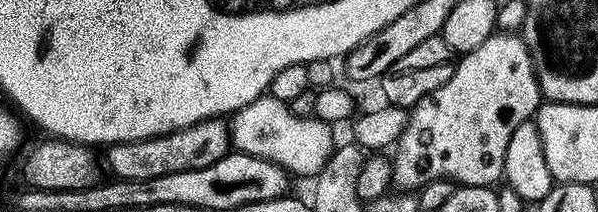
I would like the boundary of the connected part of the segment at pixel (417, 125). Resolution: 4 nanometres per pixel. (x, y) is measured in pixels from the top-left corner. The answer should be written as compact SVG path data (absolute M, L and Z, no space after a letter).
M518 34L489 36L476 50L455 63L452 78L409 109L406 125L392 148L393 187L420 190L433 180L452 180L467 188L488 188L503 179L504 154L516 126L531 119L543 103L534 61L525 40Z

